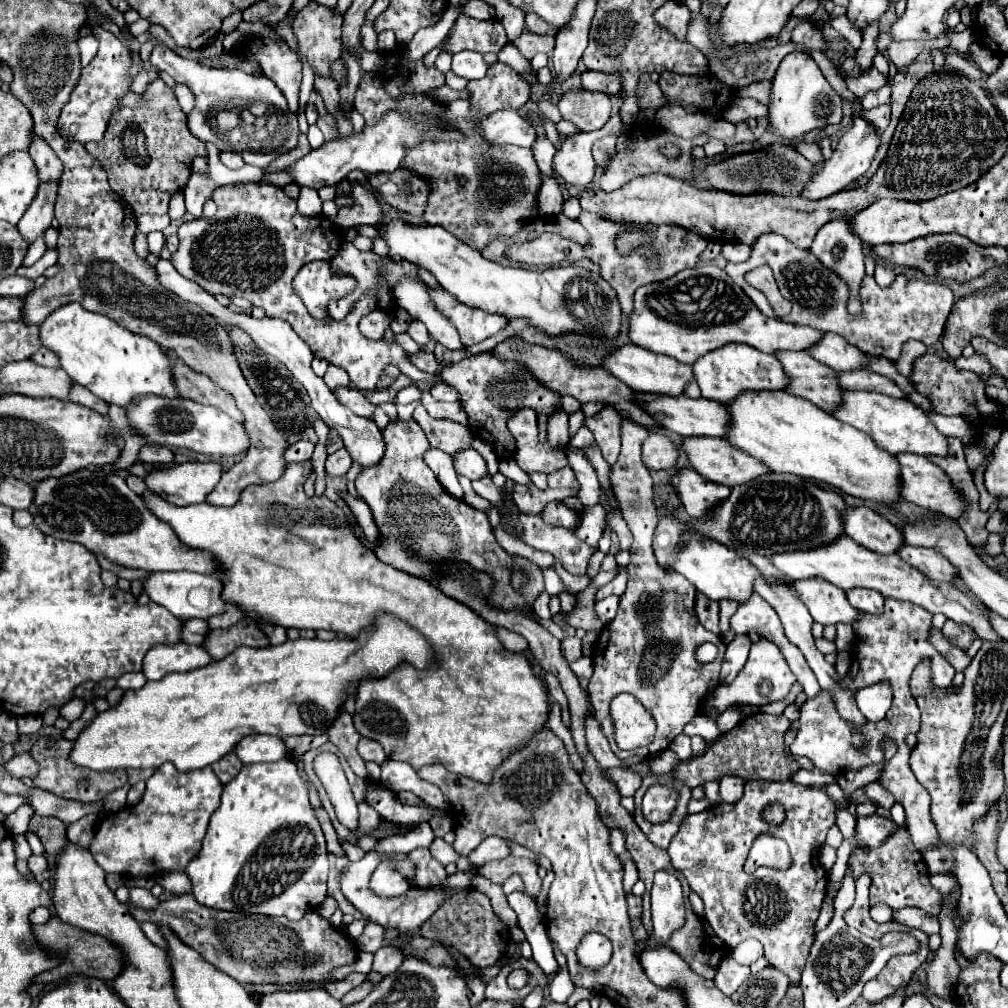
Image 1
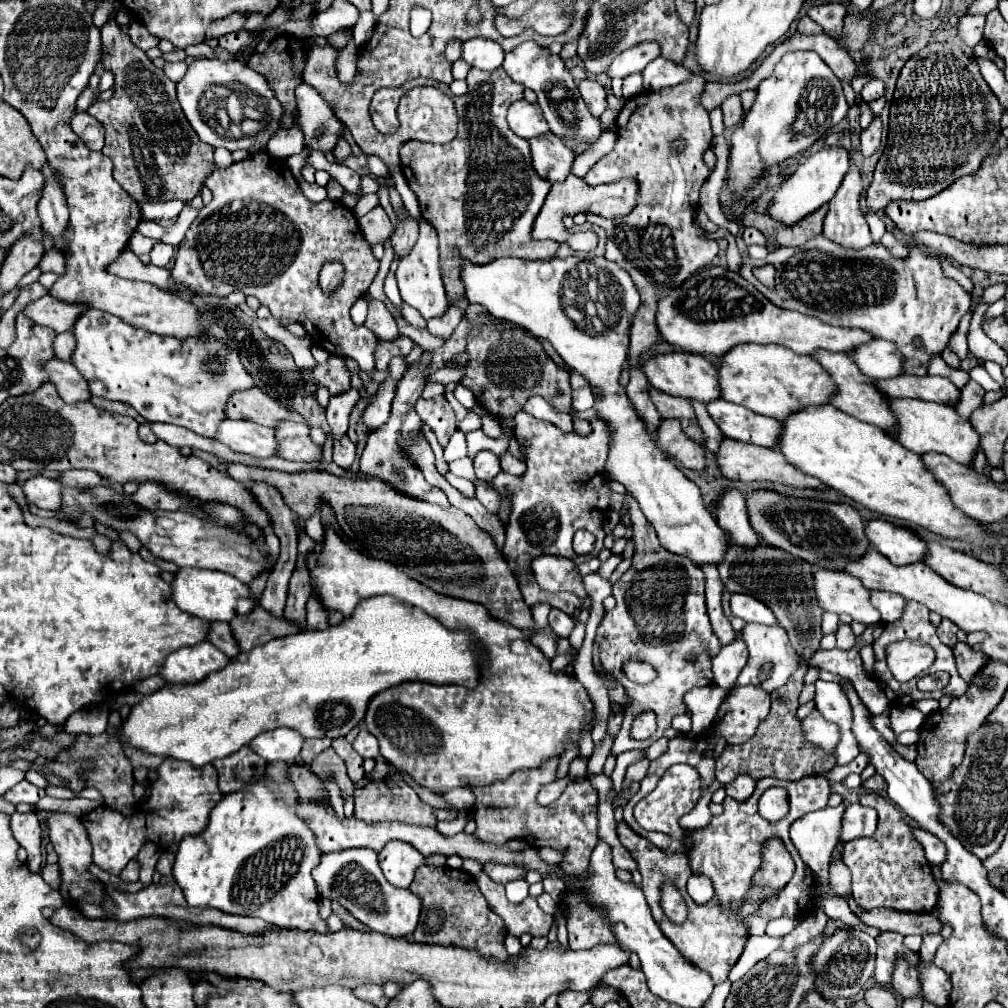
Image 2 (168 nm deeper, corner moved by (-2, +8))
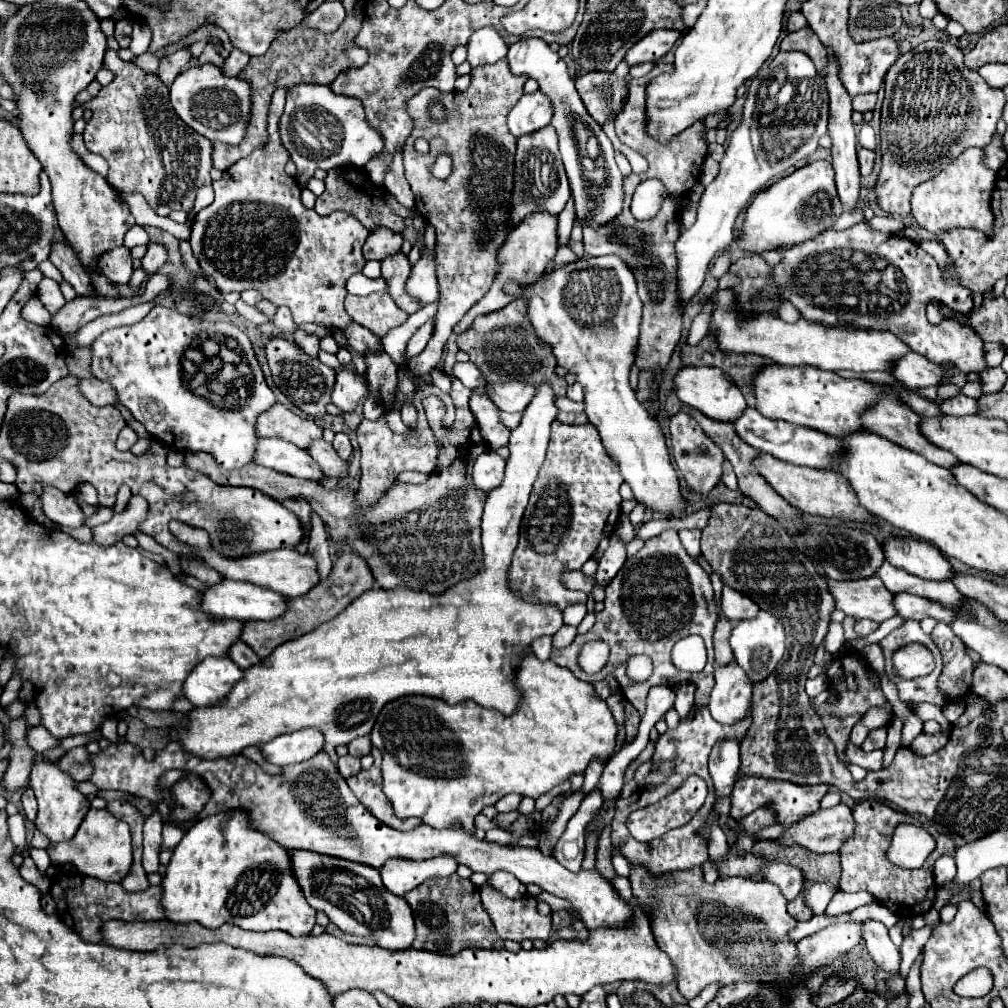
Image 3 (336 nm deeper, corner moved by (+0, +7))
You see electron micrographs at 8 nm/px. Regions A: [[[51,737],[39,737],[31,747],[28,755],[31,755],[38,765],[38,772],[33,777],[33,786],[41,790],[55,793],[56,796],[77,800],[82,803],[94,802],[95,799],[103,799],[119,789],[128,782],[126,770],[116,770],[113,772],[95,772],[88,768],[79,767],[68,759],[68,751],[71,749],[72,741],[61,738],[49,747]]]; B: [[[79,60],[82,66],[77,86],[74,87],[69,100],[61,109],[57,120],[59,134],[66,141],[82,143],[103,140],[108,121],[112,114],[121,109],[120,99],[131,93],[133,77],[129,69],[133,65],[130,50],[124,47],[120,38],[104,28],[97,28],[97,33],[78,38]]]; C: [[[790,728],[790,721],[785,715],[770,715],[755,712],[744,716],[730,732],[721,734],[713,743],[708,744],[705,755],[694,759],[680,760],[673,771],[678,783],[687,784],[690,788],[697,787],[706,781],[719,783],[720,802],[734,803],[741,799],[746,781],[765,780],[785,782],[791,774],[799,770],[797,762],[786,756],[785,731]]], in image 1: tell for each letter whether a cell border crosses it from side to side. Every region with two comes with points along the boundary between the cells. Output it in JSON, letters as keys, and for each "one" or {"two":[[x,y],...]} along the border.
{"A":"one","B":{"two":[[95,35],[95,40],[98,43],[96,53],[82,67]]},"C":{"two":[[745,781],[738,775],[727,773],[718,782]]}}

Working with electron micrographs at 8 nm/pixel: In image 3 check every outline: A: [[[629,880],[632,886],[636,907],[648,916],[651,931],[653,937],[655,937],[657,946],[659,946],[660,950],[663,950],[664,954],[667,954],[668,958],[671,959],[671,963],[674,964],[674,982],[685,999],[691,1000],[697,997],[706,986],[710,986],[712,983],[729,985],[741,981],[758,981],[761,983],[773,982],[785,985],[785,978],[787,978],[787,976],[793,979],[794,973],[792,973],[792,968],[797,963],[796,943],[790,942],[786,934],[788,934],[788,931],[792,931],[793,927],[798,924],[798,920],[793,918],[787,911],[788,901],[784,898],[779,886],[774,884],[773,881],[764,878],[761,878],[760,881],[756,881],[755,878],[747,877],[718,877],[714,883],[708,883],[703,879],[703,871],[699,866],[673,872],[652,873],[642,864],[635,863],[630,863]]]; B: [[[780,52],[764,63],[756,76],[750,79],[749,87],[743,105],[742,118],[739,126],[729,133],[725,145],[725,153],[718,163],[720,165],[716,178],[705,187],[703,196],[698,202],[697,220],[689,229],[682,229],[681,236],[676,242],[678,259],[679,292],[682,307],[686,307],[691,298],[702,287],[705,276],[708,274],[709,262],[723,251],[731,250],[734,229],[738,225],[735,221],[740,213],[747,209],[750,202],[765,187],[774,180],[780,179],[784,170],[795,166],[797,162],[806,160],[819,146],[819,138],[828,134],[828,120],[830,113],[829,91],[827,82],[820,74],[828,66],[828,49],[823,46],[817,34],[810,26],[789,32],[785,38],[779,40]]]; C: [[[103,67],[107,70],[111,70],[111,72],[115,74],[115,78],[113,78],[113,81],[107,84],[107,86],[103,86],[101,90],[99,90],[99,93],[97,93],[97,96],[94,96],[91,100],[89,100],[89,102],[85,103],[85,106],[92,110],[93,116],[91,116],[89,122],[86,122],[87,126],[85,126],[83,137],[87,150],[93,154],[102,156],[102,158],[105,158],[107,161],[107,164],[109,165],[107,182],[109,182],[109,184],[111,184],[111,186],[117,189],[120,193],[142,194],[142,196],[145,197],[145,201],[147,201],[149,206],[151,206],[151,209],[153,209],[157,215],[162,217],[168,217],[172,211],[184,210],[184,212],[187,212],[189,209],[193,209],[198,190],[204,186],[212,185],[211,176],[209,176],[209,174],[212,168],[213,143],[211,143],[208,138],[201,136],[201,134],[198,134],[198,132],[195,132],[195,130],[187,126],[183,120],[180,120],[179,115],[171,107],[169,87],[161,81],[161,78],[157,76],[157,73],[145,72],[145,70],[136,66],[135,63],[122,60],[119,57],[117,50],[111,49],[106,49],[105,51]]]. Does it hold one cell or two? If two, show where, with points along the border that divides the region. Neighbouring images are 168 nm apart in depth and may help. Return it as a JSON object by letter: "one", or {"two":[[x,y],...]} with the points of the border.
{"A":"one","B":{"two":[[780,51],[797,50],[803,52],[819,71]]},"C":"one"}

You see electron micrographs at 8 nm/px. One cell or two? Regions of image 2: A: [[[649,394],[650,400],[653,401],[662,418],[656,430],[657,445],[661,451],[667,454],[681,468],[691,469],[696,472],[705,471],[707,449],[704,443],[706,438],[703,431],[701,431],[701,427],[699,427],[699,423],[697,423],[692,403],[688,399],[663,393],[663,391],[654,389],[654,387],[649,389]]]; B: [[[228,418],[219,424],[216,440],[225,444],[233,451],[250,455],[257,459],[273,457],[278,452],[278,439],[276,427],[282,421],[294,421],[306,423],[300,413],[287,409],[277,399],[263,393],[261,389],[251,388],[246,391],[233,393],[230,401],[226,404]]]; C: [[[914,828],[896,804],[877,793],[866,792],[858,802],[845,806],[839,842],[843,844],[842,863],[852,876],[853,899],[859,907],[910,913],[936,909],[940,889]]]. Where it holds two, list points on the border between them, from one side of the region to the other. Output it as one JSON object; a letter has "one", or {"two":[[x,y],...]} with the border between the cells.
{"A":{"two":[[662,420],[664,418],[675,418],[689,436],[696,442],[703,444]]},"B":{"two":[[228,418],[253,420],[275,430]]},"C":{"two":[[857,802],[871,807],[876,812],[876,827],[870,836],[853,838],[843,844]]}}

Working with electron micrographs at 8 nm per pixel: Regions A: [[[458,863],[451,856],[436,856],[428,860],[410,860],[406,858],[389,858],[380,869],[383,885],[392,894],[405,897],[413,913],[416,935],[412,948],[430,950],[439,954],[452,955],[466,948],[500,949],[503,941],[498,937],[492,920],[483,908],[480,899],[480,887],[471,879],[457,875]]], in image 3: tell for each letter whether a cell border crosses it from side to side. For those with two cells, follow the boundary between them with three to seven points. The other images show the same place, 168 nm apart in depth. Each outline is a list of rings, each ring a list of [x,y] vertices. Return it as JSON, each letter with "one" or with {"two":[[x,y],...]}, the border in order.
{"A":{"two":[[455,873],[443,877],[429,878],[413,887],[404,896]]}}

